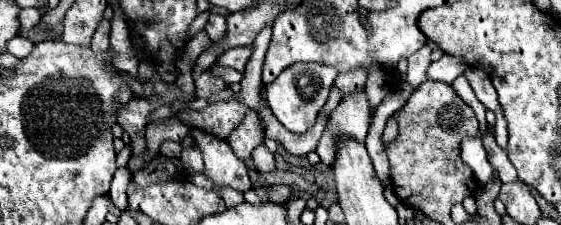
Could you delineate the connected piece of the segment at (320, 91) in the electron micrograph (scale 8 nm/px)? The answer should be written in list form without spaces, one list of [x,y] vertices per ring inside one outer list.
[[[293,64],[285,68],[275,84],[265,86],[265,100],[269,102],[273,114],[277,120],[293,134],[305,134],[309,126],[315,124],[315,118],[319,110],[325,106],[333,80],[337,76],[337,70],[333,66],[323,66],[323,64]]]

